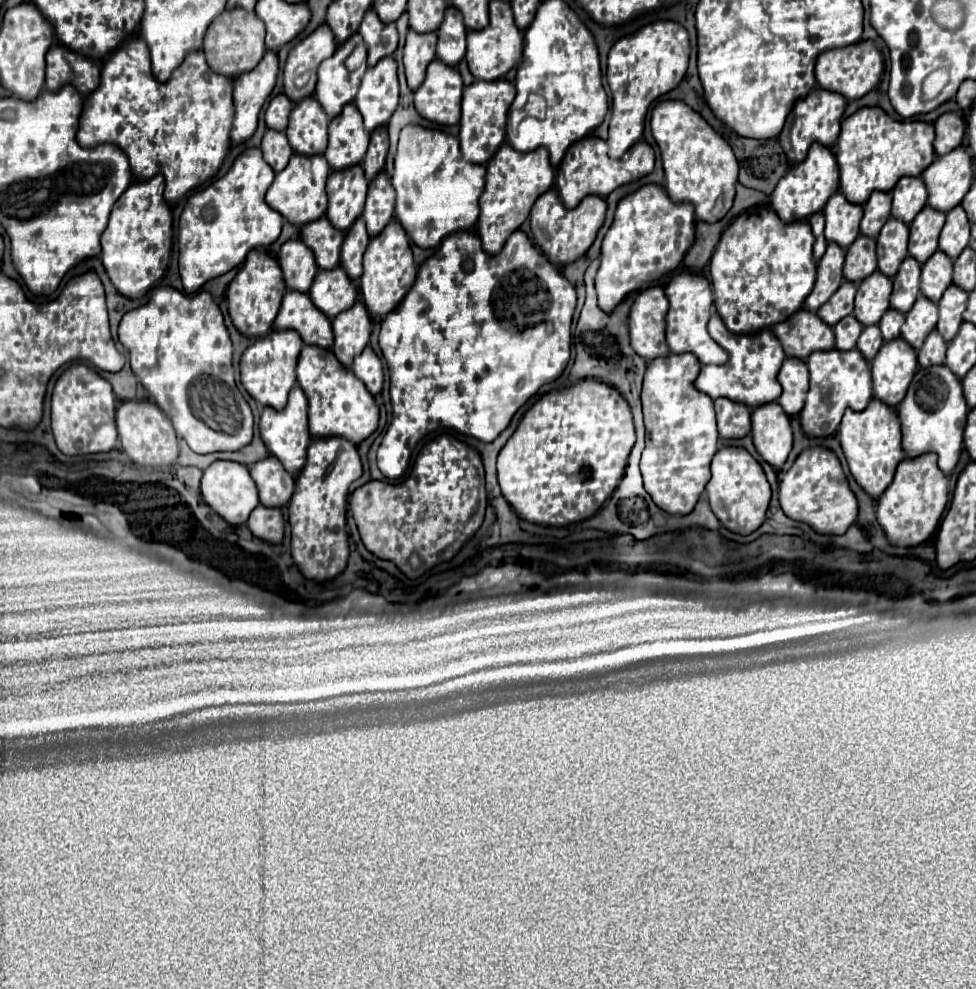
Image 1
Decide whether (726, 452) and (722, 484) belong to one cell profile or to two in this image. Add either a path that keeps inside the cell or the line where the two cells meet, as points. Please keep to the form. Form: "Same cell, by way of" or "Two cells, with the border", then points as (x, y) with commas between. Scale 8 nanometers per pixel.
Same cell, by way of (716, 461)

